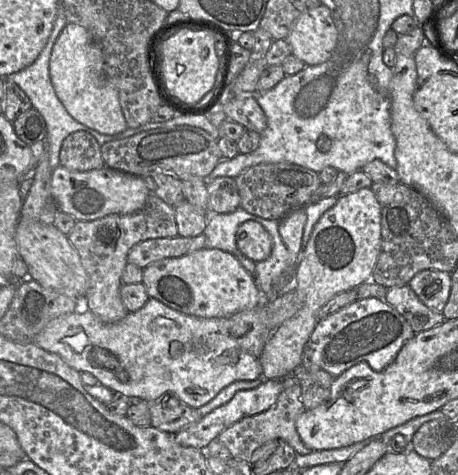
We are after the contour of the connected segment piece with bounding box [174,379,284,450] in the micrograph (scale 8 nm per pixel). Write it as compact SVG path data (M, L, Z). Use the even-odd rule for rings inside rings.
M271 379L264 380L256 388L238 391L229 402L214 409L188 428L175 433L175 441L182 446L205 450L213 439L216 439L221 432L231 425L245 417L254 416L269 409L277 401L283 389L282 379Z

